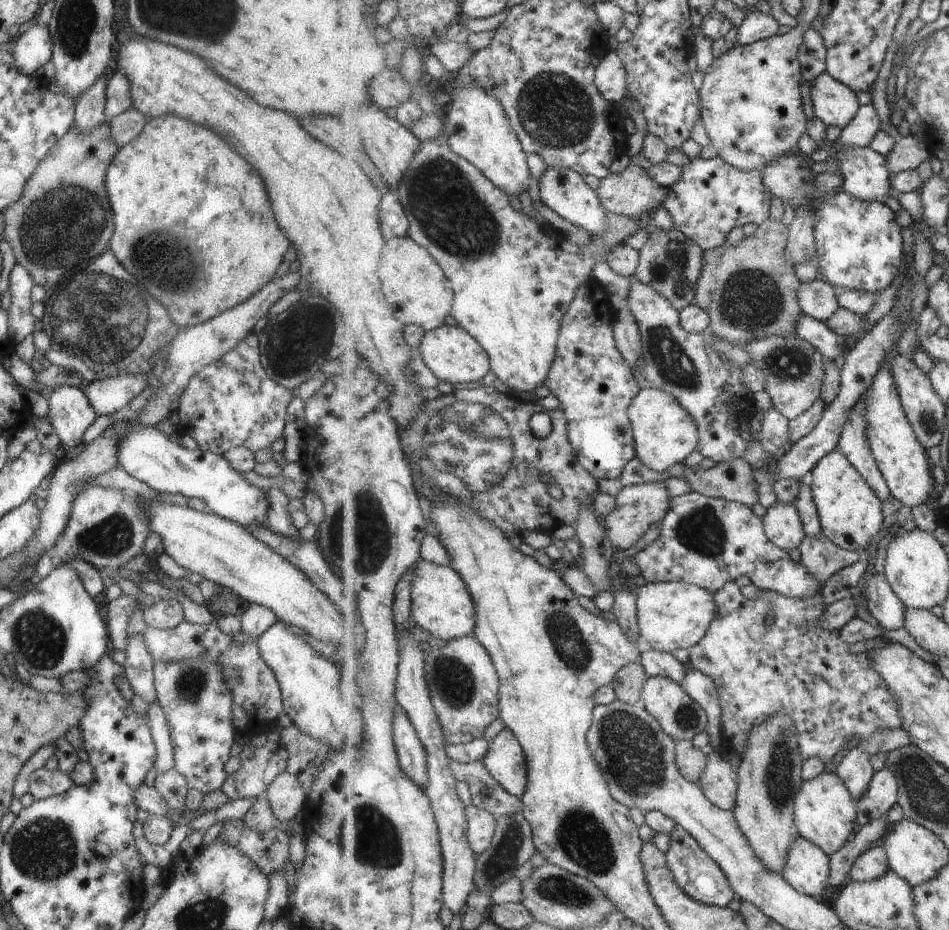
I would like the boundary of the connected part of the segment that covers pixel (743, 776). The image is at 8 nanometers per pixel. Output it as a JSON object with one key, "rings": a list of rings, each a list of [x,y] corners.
{"rings":[[[775,713],[761,725],[752,728],[749,746],[746,748],[742,765],[737,770],[738,795],[733,810],[735,818],[760,861],[774,873],[784,873],[787,853],[800,835],[794,806],[796,796],[802,789],[803,760],[795,723],[792,723],[789,715]]]}

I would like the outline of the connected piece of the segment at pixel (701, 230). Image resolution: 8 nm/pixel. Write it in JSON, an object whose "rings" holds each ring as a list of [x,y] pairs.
{"rings":[[[719,155],[714,159],[697,157],[682,167],[681,180],[670,186],[662,206],[668,211],[674,228],[690,238],[704,252],[725,244],[731,230],[769,220],[771,200],[761,171],[745,172],[725,162]]]}

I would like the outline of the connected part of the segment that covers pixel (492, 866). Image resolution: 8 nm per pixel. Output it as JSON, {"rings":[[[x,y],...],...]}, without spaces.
{"rings":[[[521,809],[511,814],[500,815],[497,819],[498,825],[491,846],[476,857],[474,883],[476,888],[489,893],[493,892],[495,888],[501,886],[505,881],[511,880],[515,876],[517,867],[523,866],[529,860],[531,861],[538,852],[534,845],[531,823]]]}

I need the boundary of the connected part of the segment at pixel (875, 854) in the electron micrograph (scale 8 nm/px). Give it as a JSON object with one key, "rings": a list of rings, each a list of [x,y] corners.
{"rings":[[[883,846],[871,847],[853,861],[850,880],[869,882],[884,877],[890,870],[889,857]]]}

